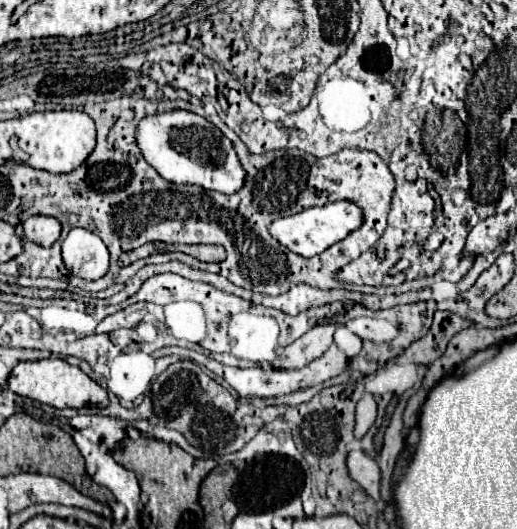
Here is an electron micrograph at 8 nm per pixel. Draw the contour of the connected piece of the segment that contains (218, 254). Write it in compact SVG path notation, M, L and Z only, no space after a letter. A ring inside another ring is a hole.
M183 245L183 253L207 263L225 259L225 249L221 245Z

